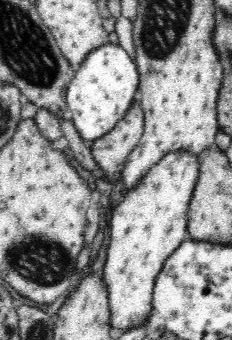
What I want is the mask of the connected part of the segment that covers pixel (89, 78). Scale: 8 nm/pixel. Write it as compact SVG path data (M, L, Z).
M105 43L88 53L71 79L66 95L67 115L78 134L84 140L94 142L114 129L132 108L139 86L140 73L132 57L120 44Z

